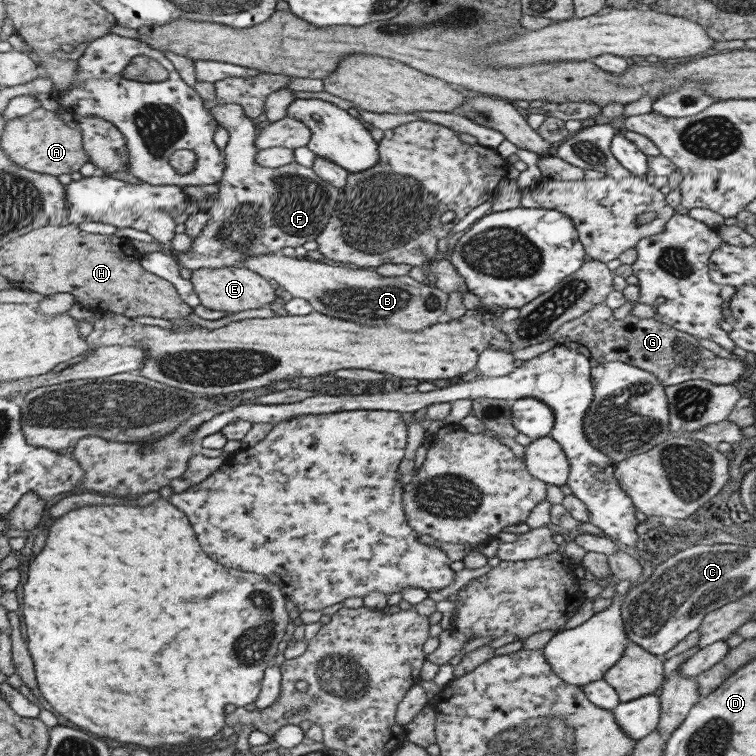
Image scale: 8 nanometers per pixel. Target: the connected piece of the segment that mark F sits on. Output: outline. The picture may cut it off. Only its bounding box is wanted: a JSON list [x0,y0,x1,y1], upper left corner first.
[176,104,341,270]

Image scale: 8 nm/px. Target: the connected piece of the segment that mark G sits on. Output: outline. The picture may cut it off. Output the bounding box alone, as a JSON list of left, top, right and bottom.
[551,303,747,387]

